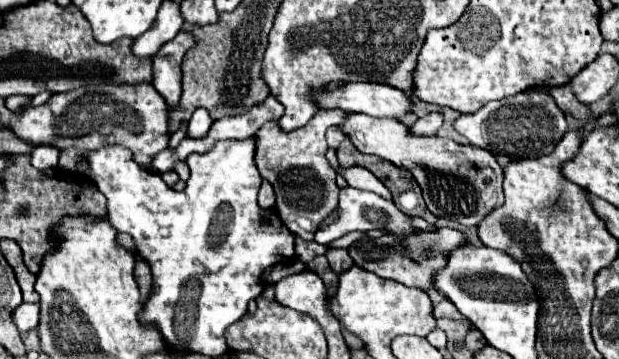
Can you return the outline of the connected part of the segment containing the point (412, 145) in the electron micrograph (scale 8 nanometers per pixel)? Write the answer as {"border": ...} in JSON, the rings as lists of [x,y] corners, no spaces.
{"border":[[[350,112],[338,126],[344,136],[352,140],[358,152],[374,154],[382,160],[406,168],[422,188],[428,210],[438,218],[450,218],[462,226],[478,226],[478,222],[490,214],[490,210],[502,206],[502,168],[496,158],[482,148],[462,146],[450,138],[414,138],[410,130],[390,118],[372,118],[366,114]]]}

